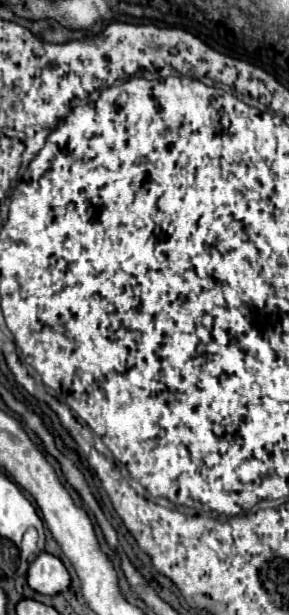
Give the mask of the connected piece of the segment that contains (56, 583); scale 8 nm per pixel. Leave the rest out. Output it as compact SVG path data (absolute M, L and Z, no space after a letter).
M42 551L28 567L26 575L28 585L42 593L42 595L56 595L70 587L70 575L64 567L64 563L46 551Z

